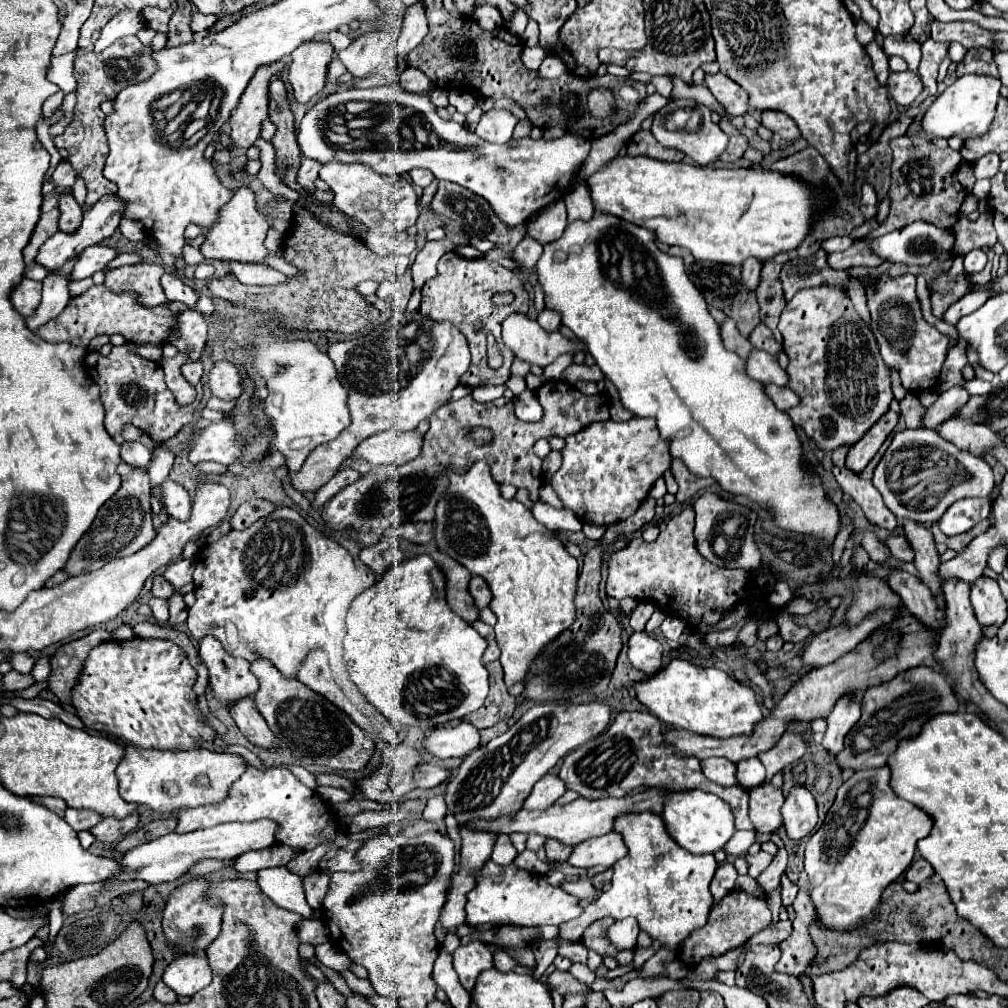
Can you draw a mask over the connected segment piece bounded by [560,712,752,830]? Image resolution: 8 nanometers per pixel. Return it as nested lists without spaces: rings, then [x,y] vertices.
[[[622,712],[616,716],[612,726],[580,748],[572,750],[562,764],[560,778],[566,782],[568,790],[578,792],[582,798],[600,800],[600,798],[624,798],[634,788],[668,788],[668,790],[702,790],[712,792],[722,798],[734,812],[738,830],[752,830],[748,818],[748,790],[740,786],[718,786],[710,782],[696,758],[680,758],[674,754],[674,748],[666,748],[662,732],[658,732],[658,718],[650,712]]]

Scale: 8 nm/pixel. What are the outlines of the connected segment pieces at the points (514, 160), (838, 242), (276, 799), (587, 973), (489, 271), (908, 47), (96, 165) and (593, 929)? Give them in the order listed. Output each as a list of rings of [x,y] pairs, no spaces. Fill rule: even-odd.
[[[398,82],[366,90],[346,88],[326,96],[318,104],[314,104],[302,118],[298,128],[298,144],[304,156],[320,160],[322,164],[330,160],[360,162],[372,166],[378,174],[408,174],[412,168],[428,168],[438,180],[450,180],[472,190],[474,194],[480,194],[508,228],[524,224],[536,210],[562,200],[570,188],[574,174],[590,152],[590,142],[584,136],[572,132],[556,140],[512,138],[506,144],[488,144],[464,126],[442,120],[430,100],[430,92],[412,94]],[[352,100],[392,104],[398,108],[398,114],[392,116],[392,126],[388,126],[388,130],[372,130],[370,148],[346,152],[332,148],[326,142],[326,124],[322,116],[328,116],[334,106]]]
[[[846,236],[846,238],[828,238],[828,240],[822,242],[822,248],[824,248],[828,254],[832,254],[832,252],[842,252],[842,250],[846,250],[846,248],[852,246],[852,244],[854,244],[854,240],[852,240],[850,236]]]
[[[246,762],[246,772],[230,786],[228,796],[222,804],[214,806],[198,806],[198,808],[182,808],[176,814],[178,826],[176,832],[186,834],[200,828],[212,828],[226,822],[254,822],[268,818],[278,824],[276,842],[298,848],[300,852],[314,850],[318,844],[328,844],[328,852],[320,858],[318,872],[334,874],[334,872],[358,872],[362,864],[356,860],[356,852],[362,848],[362,842],[354,842],[342,830],[342,824],[336,820],[334,812],[328,804],[318,796],[316,790],[304,786],[290,770],[286,768],[256,768]]]
[[[574,964],[572,968],[570,968],[570,974],[576,978],[576,980],[580,980],[582,984],[592,984],[594,982],[594,972],[586,966],[586,964]]]
[[[448,252],[438,262],[438,274],[426,280],[426,284],[422,286],[422,294],[424,294],[424,302],[422,302],[420,312],[424,316],[430,316],[432,320],[450,320],[468,338],[470,352],[472,352],[472,364],[468,372],[462,376],[462,384],[470,388],[476,388],[482,384],[504,384],[510,378],[510,366],[512,366],[510,358],[512,356],[508,356],[504,368],[492,370],[486,360],[486,334],[496,332],[500,328],[502,316],[506,318],[514,312],[528,312],[528,292],[522,280],[508,268],[500,266],[498,262],[490,262],[486,258],[468,260],[456,252]],[[502,292],[514,294],[514,302],[510,306],[492,304],[492,296],[502,294]]]
[[[886,36],[884,38],[884,52],[888,56],[900,56],[908,62],[908,70],[918,72],[920,64],[920,44],[912,36]]]
[[[126,36],[116,40],[112,46],[108,46],[102,52],[84,52],[74,60],[74,76],[78,80],[78,102],[72,110],[72,122],[66,126],[66,130],[52,138],[56,148],[64,148],[70,154],[70,162],[74,170],[84,178],[88,186],[86,204],[94,206],[102,196],[116,194],[116,184],[106,180],[102,176],[104,162],[108,158],[108,138],[104,134],[104,112],[100,110],[100,104],[106,100],[114,100],[120,90],[124,90],[130,84],[144,82],[154,74],[158,68],[152,56],[152,48],[144,48],[144,44],[136,36]]]
[[[600,918],[594,924],[590,924],[582,936],[582,942],[588,944],[590,948],[602,948],[606,944],[606,952],[618,952],[614,950],[614,946],[610,946],[610,942],[602,940],[602,934],[606,934],[606,926],[610,926],[610,922],[614,922],[612,918]]]

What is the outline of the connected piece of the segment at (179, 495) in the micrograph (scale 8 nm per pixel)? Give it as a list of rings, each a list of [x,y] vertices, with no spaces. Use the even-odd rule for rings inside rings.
[[[164,480],[160,484],[160,492],[162,492],[166,512],[172,518],[178,518],[178,520],[190,518],[190,494],[186,488],[176,484],[174,480]]]

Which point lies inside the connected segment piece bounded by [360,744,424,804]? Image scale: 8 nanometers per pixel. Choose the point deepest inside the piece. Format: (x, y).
(395, 777)

